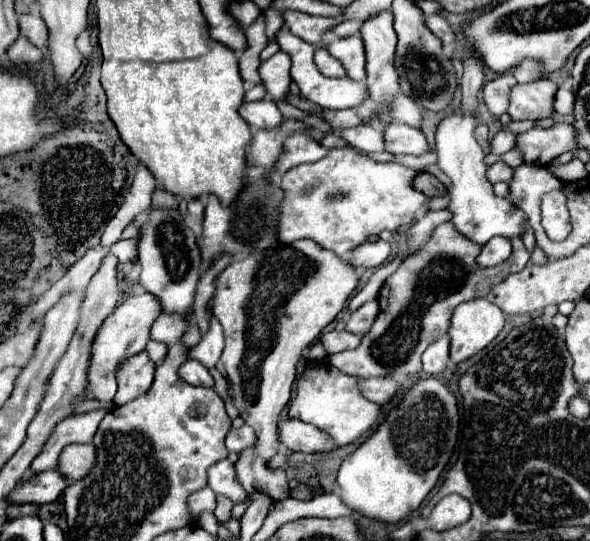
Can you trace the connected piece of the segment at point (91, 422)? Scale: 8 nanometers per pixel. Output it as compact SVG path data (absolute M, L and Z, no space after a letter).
M100 409L100 411L94 411L94 413L70 417L70 419L62 421L62 423L58 423L54 433L46 441L42 453L32 461L30 471L28 471L26 477L34 475L34 473L48 471L48 469L56 469L58 467L58 457L60 457L60 453L62 453L62 449L66 445L90 443L96 429L98 429L98 423L104 417L104 413L106 413L106 409Z

